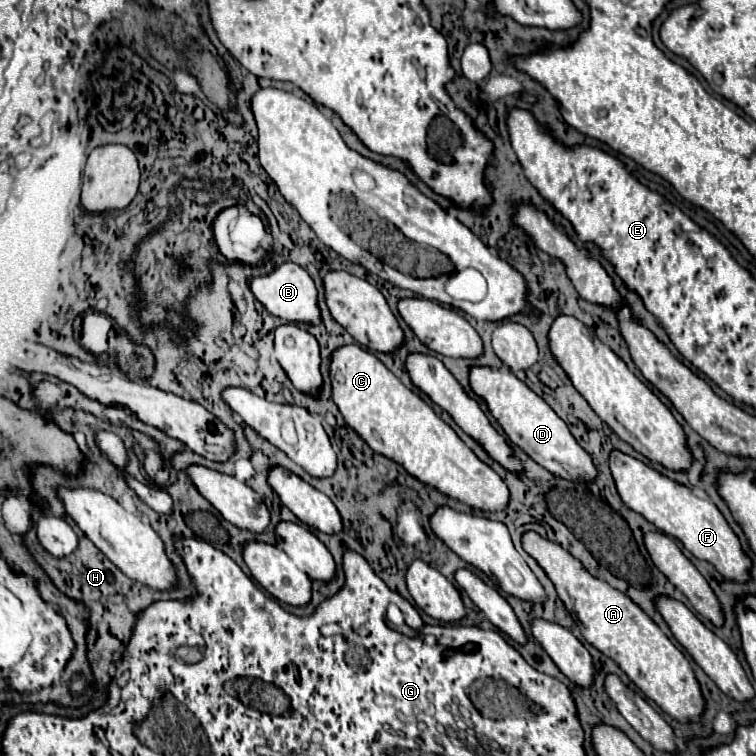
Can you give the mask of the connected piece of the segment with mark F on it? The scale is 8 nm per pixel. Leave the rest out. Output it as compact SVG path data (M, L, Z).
M613 451L611 473L615 479L617 491L627 507L631 507L635 513L643 515L649 523L653 523L665 535L679 539L691 555L711 563L725 579L735 581L735 583L749 581L751 559L743 551L737 535L727 525L725 517L721 515L721 511L717 509L715 503L711 503L709 499L695 497L691 493L691 489L687 489L685 485L671 481L669 477L661 475L659 471L651 469L649 465L645 465L621 451Z

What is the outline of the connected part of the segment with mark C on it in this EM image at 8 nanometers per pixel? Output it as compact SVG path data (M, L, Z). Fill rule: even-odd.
M357 345L341 347L331 357L333 401L345 423L379 455L405 467L421 483L461 501L477 511L503 511L509 505L509 489L503 479L485 465L459 435L413 391L409 391L371 351Z

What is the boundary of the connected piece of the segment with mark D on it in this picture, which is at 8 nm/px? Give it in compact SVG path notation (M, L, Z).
M475 367L471 369L469 381L471 381L471 389L487 401L489 411L503 427L509 443L525 451L533 461L537 461L541 467L545 467L547 471L551 471L553 475L561 479L595 481L597 469L593 465L593 459L571 435L567 423L537 393L533 393L523 381L519 381L513 373L505 369Z

